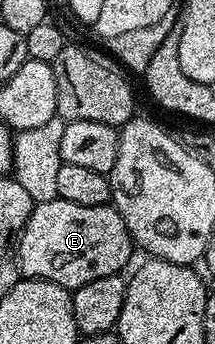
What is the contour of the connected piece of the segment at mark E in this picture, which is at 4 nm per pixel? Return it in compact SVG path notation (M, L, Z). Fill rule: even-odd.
M55 199L43 204L35 203L30 211L28 222L16 237L16 263L23 277L56 282L61 288L73 290L88 282L96 282L96 278L119 275L123 271L122 267L130 260L130 248L132 249L132 241L128 226L110 204L80 206L77 202Z

